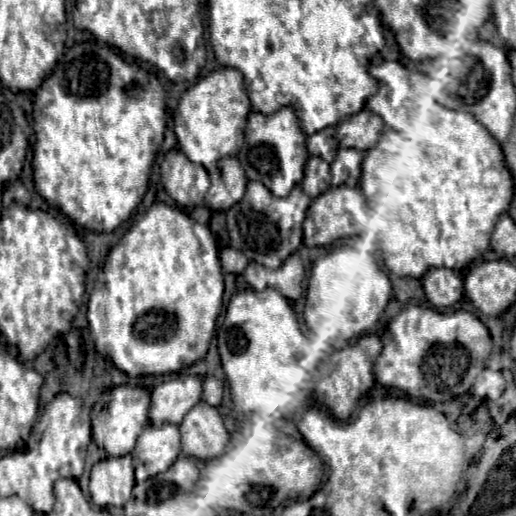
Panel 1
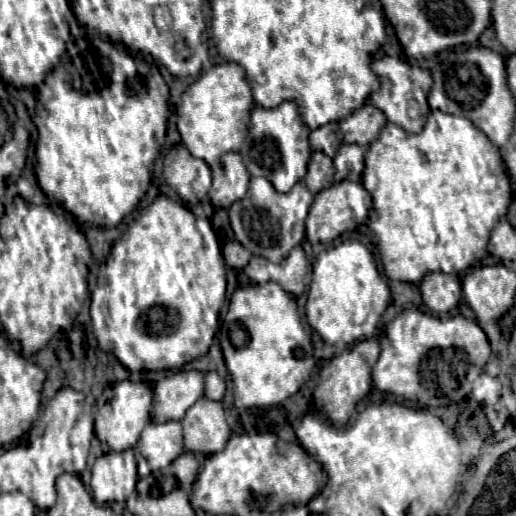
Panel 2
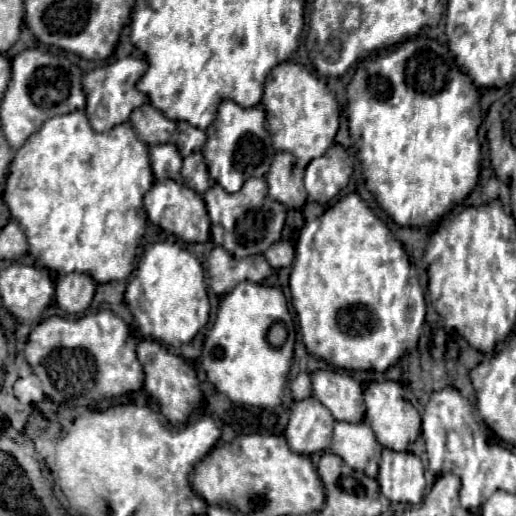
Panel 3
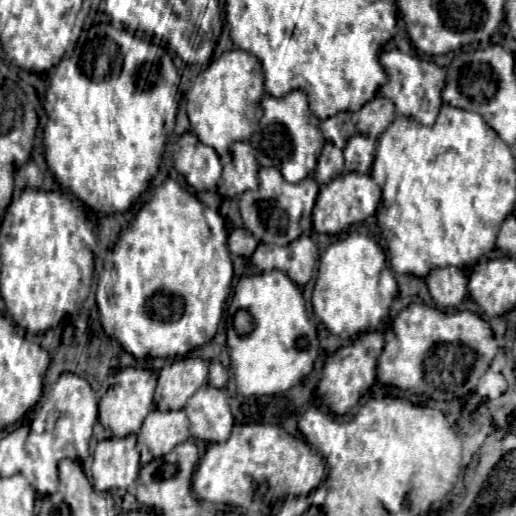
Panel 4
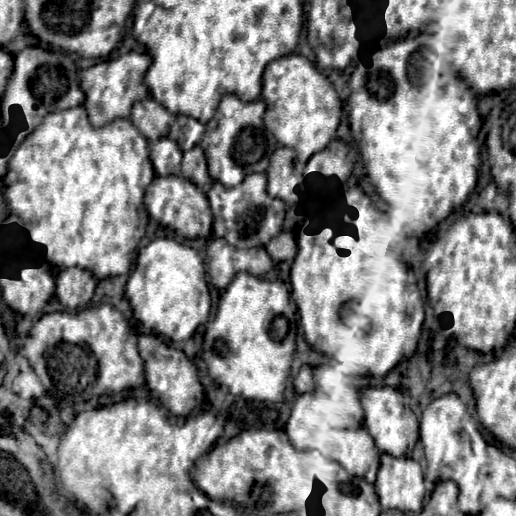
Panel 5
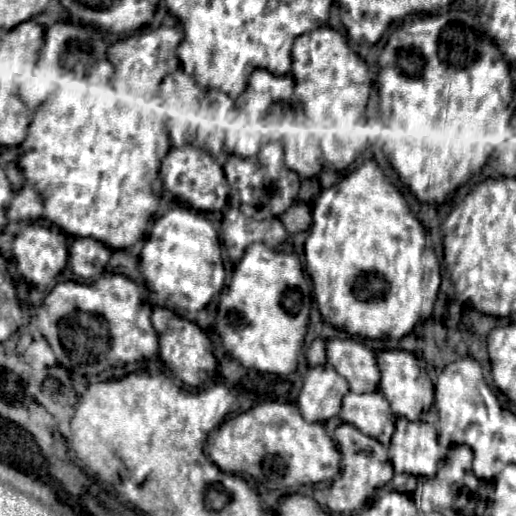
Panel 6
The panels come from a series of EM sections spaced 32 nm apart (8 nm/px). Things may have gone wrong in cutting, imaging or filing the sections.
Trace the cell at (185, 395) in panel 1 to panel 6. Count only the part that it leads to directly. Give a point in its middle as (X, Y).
(354, 361)

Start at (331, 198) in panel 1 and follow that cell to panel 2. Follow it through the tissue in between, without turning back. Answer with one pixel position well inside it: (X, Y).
(344, 206)

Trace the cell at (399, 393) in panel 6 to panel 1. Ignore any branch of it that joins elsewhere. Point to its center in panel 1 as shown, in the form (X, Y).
(121, 414)

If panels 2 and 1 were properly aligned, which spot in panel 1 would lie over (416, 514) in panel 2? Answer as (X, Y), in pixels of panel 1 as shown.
(419, 509)

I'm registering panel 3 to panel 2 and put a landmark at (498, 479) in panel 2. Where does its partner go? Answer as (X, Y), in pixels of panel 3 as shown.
(17, 479)

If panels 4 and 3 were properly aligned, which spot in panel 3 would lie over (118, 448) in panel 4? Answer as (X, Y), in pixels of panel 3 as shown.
(399, 462)

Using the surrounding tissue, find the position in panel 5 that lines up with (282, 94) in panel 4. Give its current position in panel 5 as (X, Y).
(244, 99)

